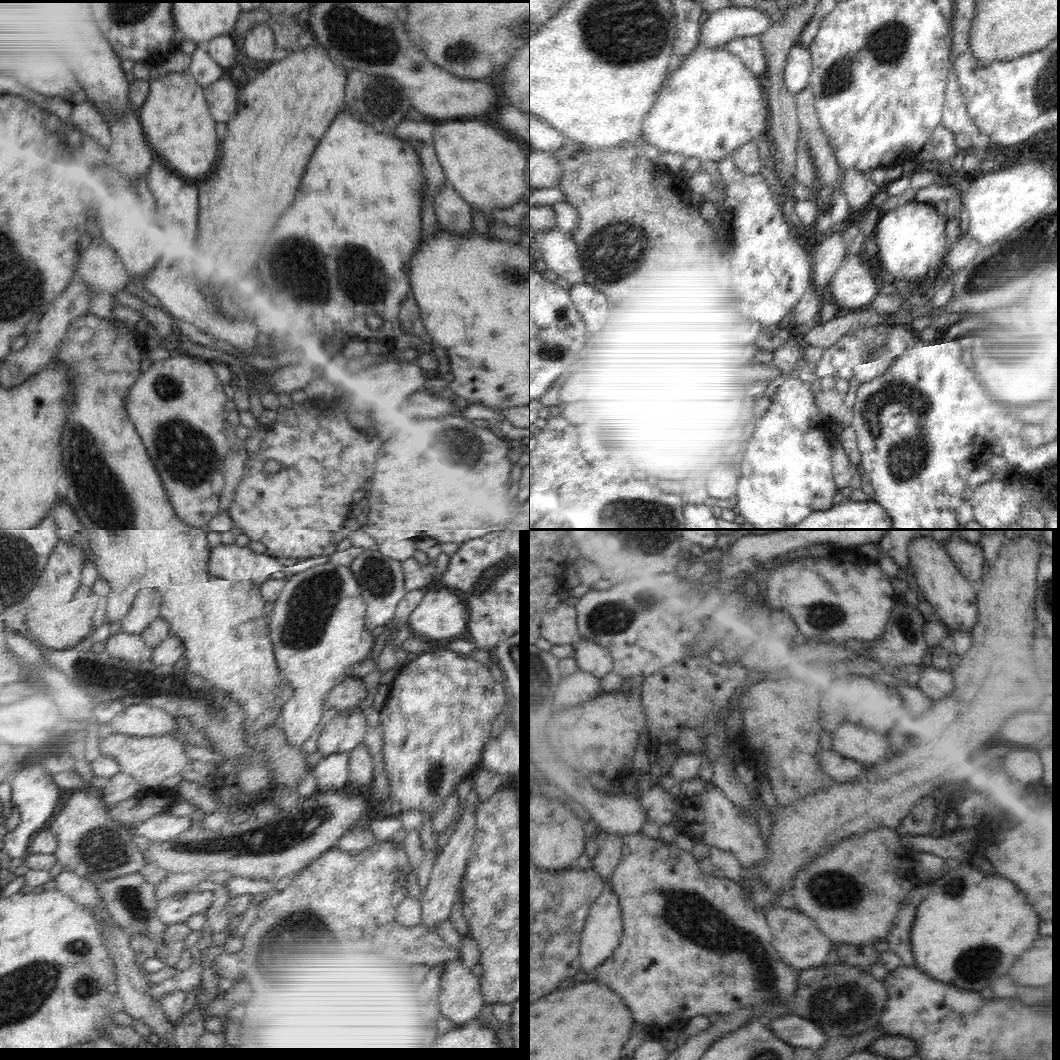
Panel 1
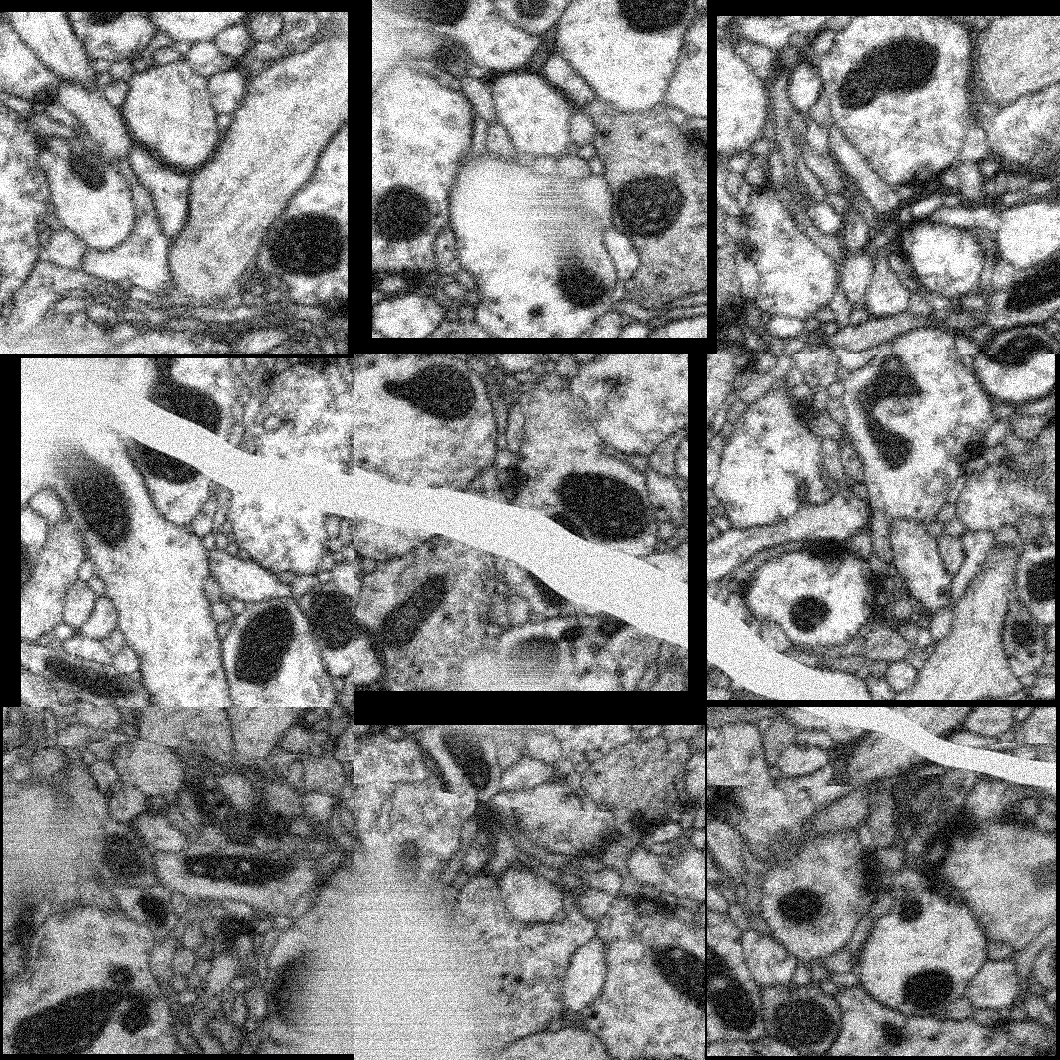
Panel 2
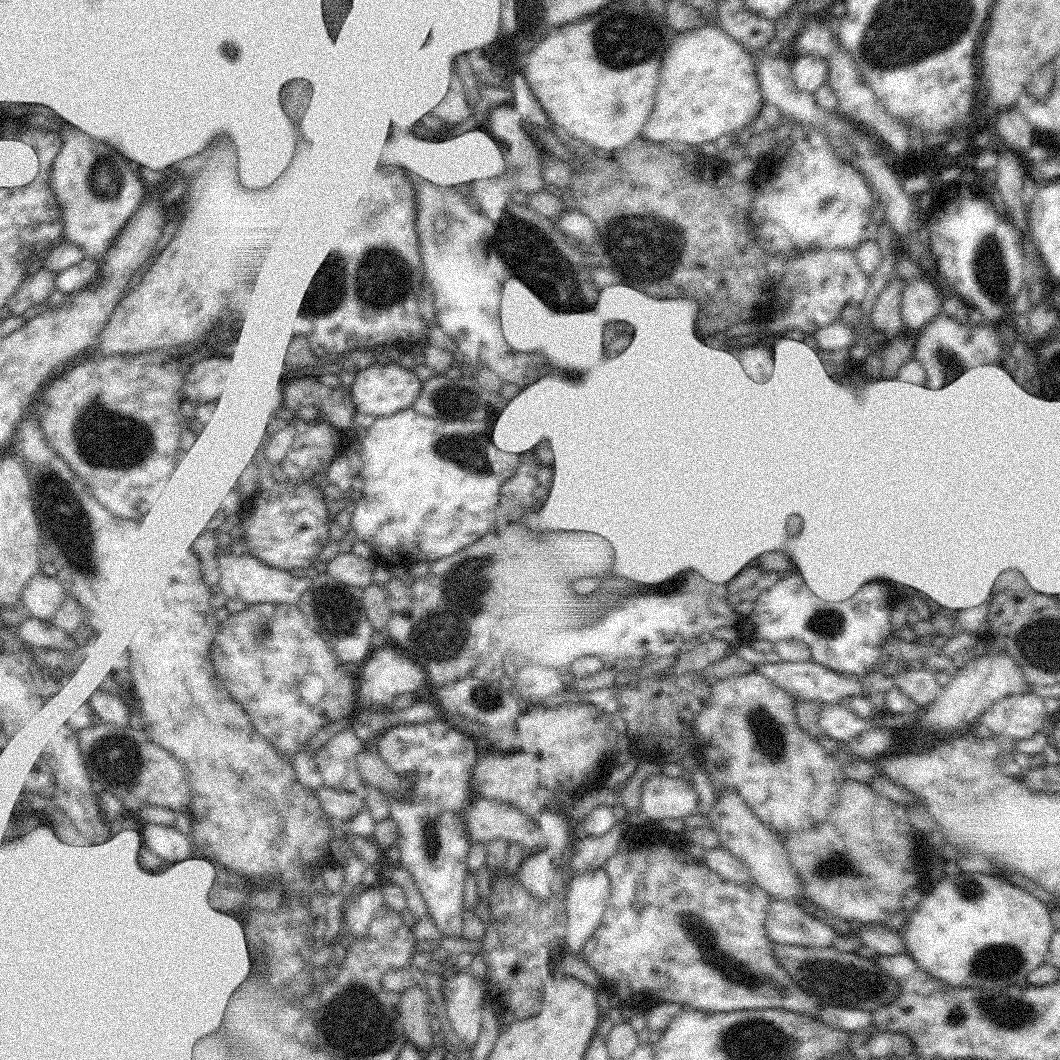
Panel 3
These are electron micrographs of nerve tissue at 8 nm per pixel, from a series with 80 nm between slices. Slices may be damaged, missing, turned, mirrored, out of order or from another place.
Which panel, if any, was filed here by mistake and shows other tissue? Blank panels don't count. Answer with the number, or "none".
none

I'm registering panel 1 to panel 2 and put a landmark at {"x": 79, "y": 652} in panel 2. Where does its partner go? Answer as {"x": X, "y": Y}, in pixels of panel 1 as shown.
{"x": 116, "y": 654}

